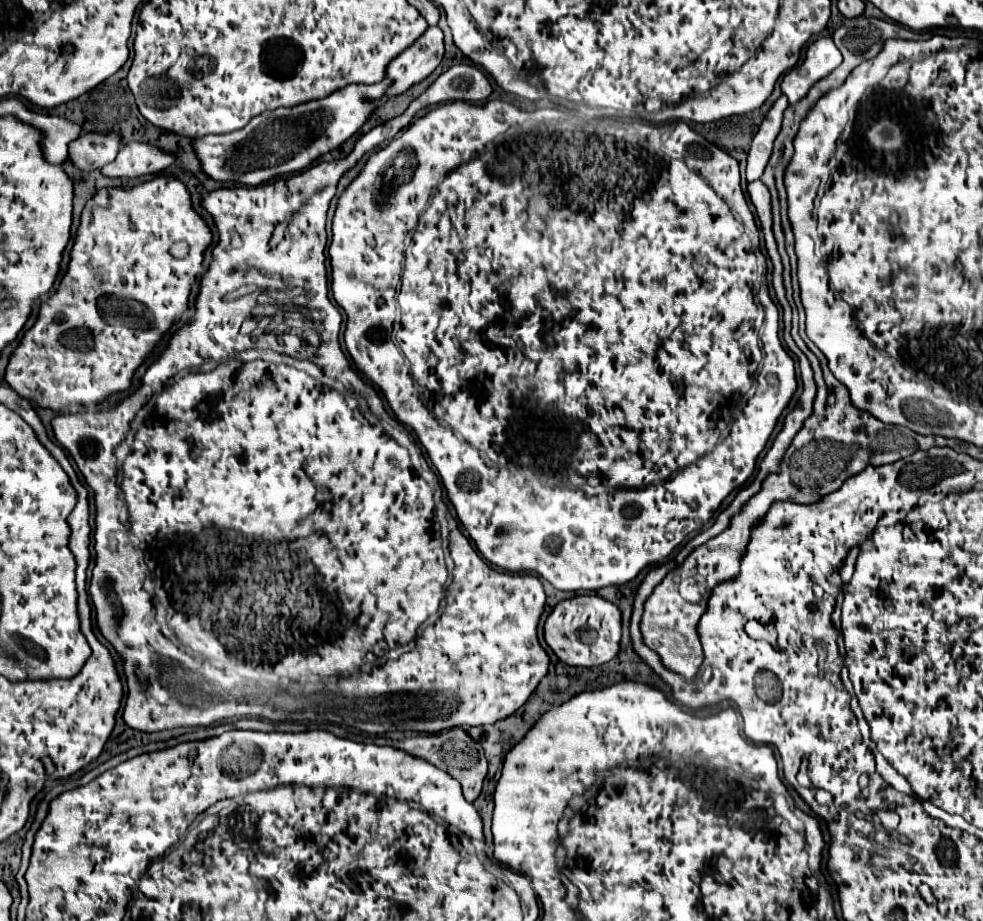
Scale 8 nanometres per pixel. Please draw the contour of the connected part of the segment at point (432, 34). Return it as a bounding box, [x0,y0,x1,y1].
[375,26,443,102]

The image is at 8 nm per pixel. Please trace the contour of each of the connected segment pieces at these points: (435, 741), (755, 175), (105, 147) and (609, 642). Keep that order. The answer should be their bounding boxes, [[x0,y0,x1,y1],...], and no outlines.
[[397,728,487,802],[747,94,789,182],[69,134,119,170],[543,594,621,668]]

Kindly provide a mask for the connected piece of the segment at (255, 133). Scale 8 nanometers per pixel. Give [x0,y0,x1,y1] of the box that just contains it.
[191,82,383,186]

